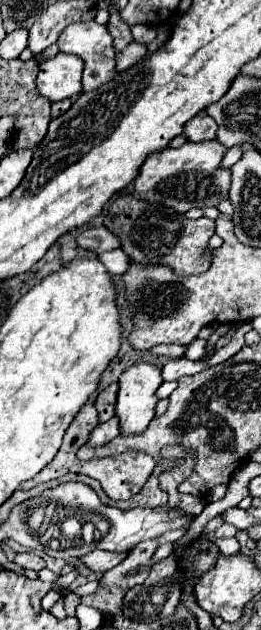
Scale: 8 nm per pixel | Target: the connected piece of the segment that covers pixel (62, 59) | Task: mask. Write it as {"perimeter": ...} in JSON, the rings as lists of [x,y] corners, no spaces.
{"perimeter":[[[57,53],[39,65],[37,91],[51,103],[77,97],[81,93],[83,61],[77,55]]]}

